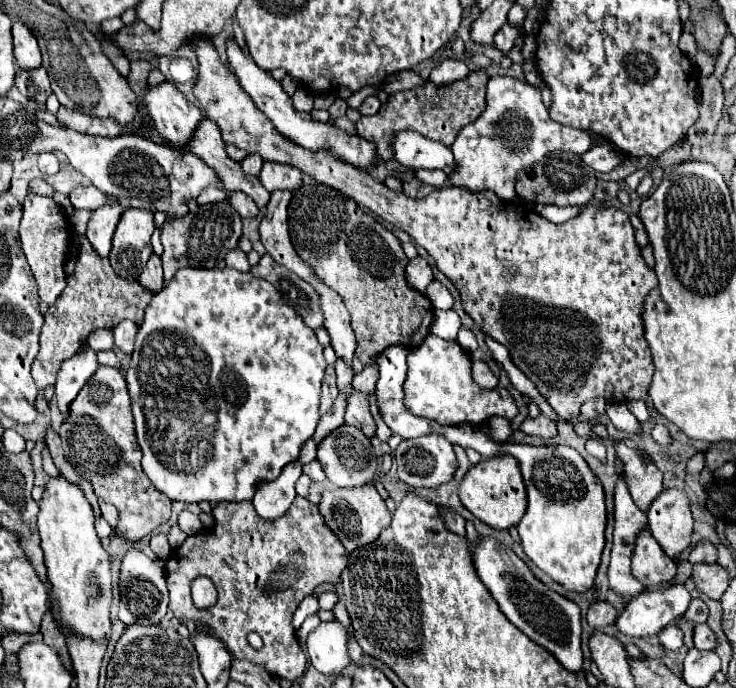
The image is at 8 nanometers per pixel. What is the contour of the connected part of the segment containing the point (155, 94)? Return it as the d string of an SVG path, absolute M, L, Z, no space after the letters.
M171 82L161 86L149 86L145 104L155 122L159 140L173 146L185 148L189 138L193 138L193 130L197 130L197 122L201 122L201 110L191 104L183 92L179 92Z

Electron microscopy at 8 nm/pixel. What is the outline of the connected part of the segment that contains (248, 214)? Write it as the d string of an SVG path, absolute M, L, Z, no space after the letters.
M237 190L237 194L233 194L233 198L231 198L231 194L229 194L229 202L231 202L231 206L233 206L243 218L253 218L253 216L259 214L259 208L255 206L255 202L253 202L247 194L241 194L239 190Z

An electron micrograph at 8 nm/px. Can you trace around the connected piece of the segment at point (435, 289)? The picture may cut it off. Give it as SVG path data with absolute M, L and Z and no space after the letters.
M433 280L427 290L425 290L425 296L433 302L433 308L441 308L441 310L449 310L453 306L453 296L451 292L437 280Z

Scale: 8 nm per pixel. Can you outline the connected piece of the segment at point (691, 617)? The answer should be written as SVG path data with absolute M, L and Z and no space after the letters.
M695 598L691 600L689 604L689 610L685 612L685 618L693 624L697 622L707 622L707 616L709 616L709 610L707 610L707 604L701 600L701 598Z

